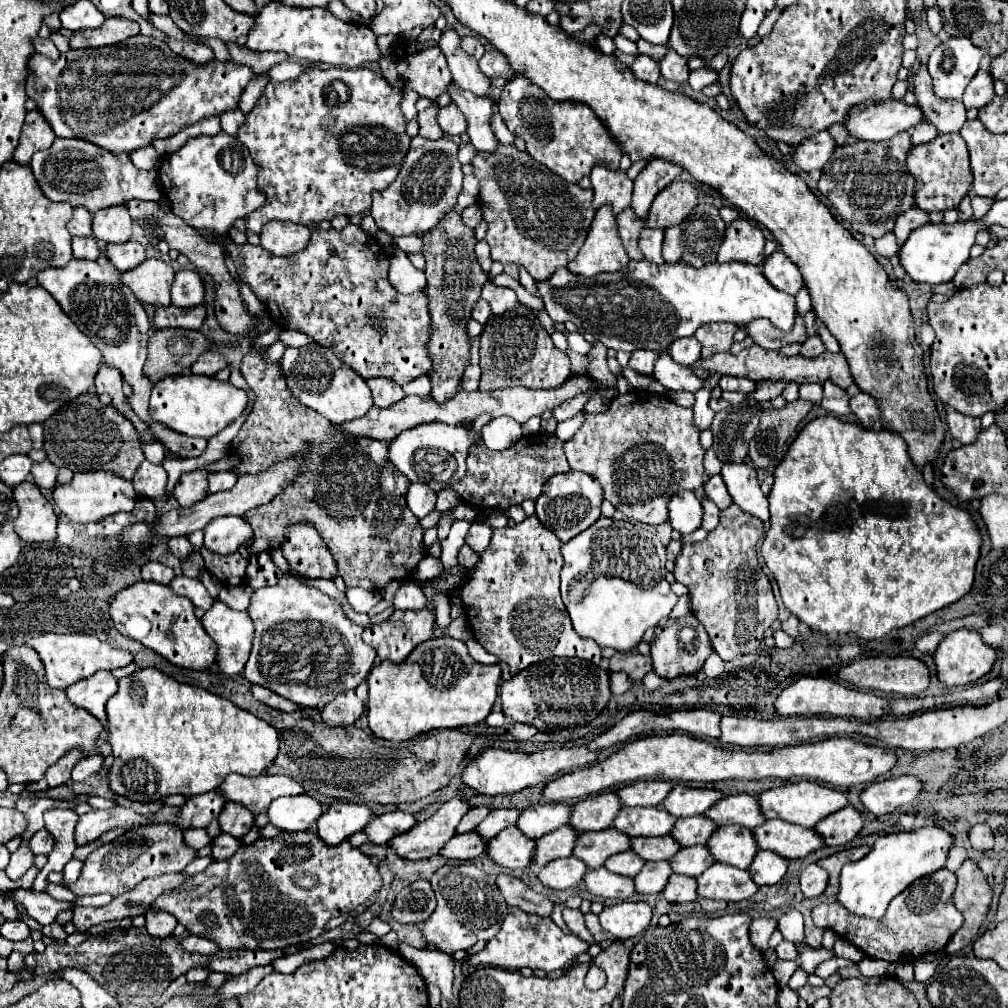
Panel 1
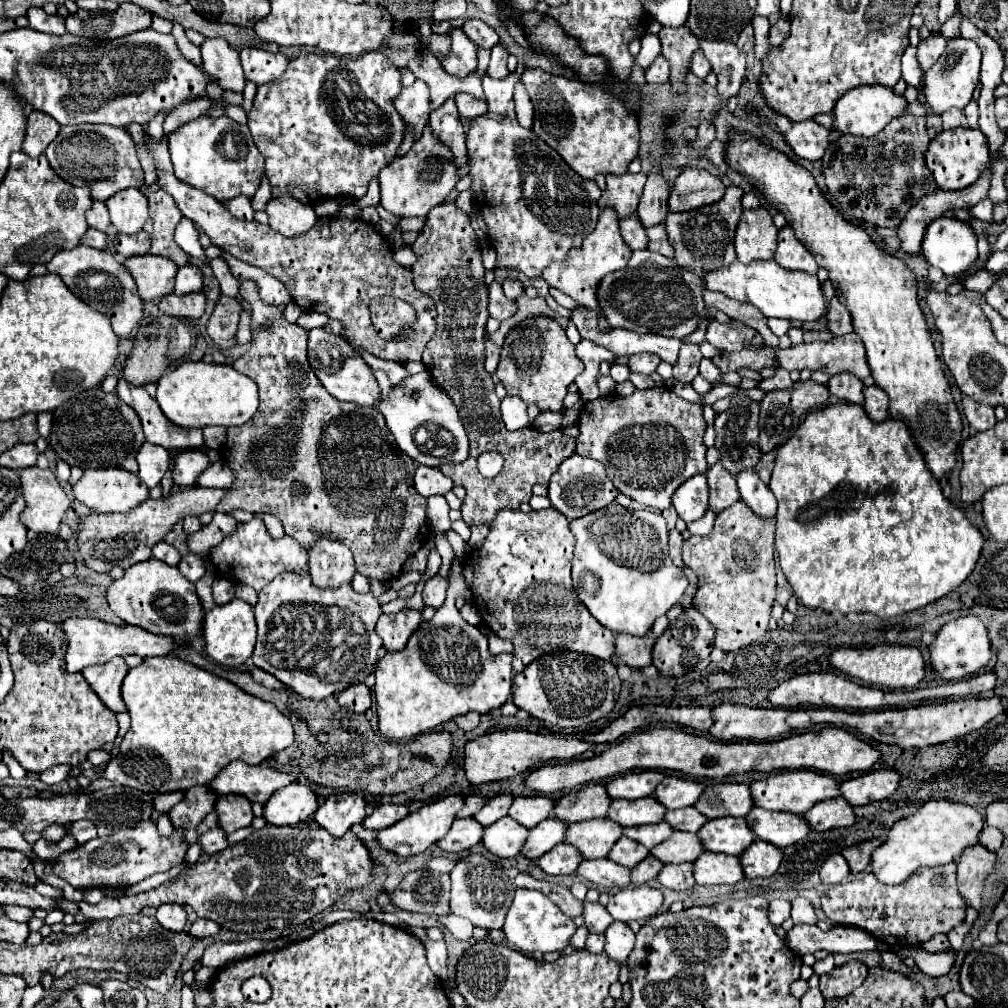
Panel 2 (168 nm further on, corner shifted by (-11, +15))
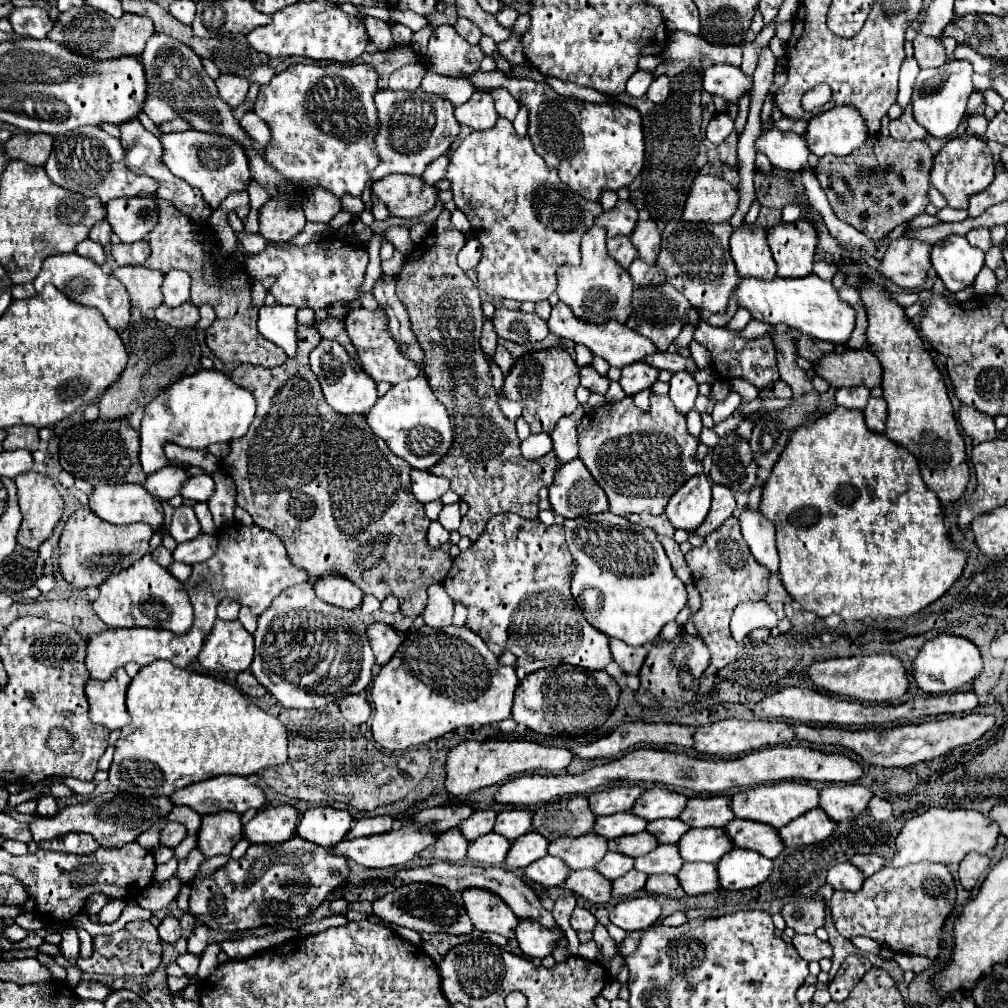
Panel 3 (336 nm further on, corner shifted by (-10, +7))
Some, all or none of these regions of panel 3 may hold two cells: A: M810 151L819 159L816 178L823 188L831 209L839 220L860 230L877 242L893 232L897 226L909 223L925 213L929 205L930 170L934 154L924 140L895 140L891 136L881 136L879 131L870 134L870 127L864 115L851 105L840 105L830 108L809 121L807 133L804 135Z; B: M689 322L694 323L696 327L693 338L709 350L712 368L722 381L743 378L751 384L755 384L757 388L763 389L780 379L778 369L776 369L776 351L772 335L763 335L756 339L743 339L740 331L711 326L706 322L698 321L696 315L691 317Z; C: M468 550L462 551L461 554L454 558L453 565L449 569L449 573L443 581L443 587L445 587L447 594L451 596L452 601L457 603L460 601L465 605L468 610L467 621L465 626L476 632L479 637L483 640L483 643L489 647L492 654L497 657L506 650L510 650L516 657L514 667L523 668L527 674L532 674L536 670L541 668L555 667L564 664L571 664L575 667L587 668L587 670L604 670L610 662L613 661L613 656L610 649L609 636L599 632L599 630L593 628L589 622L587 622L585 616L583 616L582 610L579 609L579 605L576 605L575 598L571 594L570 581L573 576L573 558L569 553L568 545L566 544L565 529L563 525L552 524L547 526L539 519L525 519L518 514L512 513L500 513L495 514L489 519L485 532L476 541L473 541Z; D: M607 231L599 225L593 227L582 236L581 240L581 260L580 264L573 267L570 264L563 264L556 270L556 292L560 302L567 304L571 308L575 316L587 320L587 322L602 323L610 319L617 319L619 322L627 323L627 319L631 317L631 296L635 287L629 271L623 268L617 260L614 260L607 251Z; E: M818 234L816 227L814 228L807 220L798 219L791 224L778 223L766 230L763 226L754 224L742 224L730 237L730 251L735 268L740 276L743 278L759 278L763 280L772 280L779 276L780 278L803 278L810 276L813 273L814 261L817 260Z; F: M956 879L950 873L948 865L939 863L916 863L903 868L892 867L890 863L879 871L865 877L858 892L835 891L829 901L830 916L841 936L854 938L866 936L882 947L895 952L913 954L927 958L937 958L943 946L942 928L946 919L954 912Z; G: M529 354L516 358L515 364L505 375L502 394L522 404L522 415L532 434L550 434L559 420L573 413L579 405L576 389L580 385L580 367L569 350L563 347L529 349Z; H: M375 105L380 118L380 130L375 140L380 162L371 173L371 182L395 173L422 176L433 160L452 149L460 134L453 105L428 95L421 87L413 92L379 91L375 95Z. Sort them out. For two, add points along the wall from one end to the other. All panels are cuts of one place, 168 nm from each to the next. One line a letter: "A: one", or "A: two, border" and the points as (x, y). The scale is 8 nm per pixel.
A: two, border (870, 134), (866, 142), (849, 154), (839, 156), (826, 153), (820, 157)
B: one
C: one
D: one
E: two, border (768, 230), (766, 237), (768, 247), (774, 259), (777, 275)
F: one
G: one
H: one

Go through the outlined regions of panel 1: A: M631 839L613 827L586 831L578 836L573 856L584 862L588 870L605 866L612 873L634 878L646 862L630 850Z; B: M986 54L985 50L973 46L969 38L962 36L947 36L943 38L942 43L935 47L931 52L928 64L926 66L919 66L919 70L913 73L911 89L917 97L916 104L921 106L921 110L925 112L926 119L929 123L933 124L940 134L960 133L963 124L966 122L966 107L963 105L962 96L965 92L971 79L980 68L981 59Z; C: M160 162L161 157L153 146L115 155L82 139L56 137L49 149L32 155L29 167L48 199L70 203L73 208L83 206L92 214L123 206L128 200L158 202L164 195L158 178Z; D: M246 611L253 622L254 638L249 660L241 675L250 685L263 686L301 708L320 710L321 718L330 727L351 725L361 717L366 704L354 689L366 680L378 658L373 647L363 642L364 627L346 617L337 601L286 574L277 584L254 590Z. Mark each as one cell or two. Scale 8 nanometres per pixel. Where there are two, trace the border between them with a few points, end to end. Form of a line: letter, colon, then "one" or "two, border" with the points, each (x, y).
A: two, border (629, 850), (612, 854), (604, 861), (604, 865)
B: two, border (927, 65), (927, 72), (931, 77), (932, 91), (941, 98), (961, 100)
C: two, border (130, 154), (130, 160), (139, 168), (157, 170)
D: two, border (353, 690), (346, 690), (338, 694), (320, 710)

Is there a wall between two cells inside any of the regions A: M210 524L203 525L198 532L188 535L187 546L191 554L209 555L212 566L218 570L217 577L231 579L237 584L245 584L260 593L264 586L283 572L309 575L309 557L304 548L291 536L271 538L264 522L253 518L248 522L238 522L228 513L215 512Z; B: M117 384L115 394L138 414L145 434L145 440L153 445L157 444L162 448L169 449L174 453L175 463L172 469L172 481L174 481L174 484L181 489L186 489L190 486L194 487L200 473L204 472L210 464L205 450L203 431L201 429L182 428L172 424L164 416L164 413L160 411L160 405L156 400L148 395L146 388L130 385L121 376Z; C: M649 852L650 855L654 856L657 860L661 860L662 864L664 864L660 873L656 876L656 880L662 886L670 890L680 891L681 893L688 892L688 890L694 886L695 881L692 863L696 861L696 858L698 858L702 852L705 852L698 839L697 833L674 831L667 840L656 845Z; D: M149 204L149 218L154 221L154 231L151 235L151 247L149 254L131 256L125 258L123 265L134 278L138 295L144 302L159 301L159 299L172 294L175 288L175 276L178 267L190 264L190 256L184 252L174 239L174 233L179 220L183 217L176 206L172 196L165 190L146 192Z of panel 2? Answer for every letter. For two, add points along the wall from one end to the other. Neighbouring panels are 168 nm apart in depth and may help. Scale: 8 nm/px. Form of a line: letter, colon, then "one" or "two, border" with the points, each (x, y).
A: two, border (239, 522), (232, 533), (218, 543), (209, 554)
B: two, border (204, 450), (202, 448), (190, 448), (173, 452)
C: two, border (691, 863), (667, 863), (664, 865)
D: two, border (149, 254), (169, 257), (178, 266)

